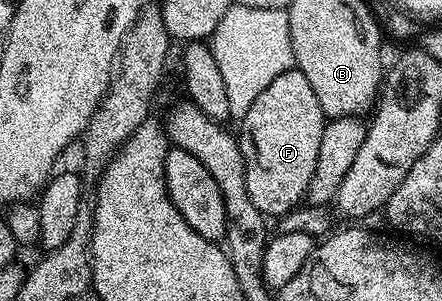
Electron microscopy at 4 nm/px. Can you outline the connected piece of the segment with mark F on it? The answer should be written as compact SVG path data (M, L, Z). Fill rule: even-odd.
M292 70L281 74L281 78L273 78L269 87L260 94L257 102L249 106L249 110L241 118L243 124L237 128L239 149L245 158L245 178L249 198L257 210L261 210L268 218L278 218L300 207L299 200L308 195L311 179L317 166L319 151L323 145L323 126L325 117L321 110L321 102L317 102L317 94L313 94L313 86L305 79L305 74Z

